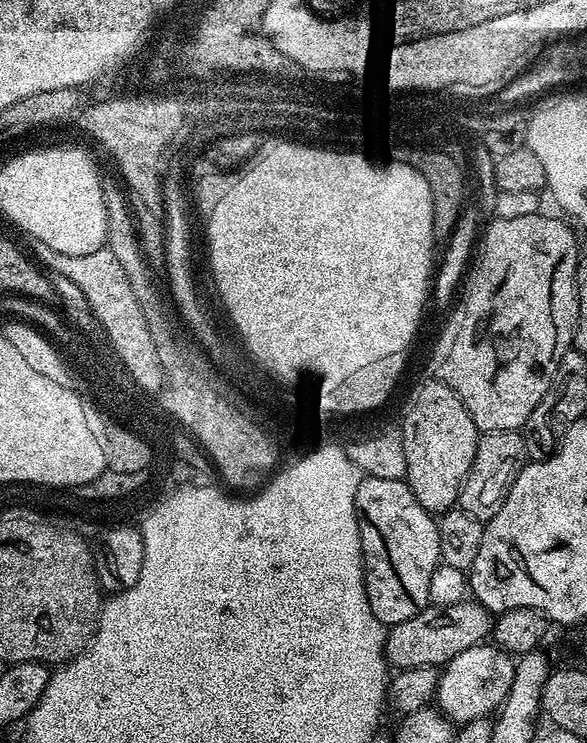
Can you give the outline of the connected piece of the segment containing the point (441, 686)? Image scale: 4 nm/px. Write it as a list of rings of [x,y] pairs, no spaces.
[[[481,642],[470,646],[470,650],[462,650],[462,654],[450,658],[450,662],[443,665],[440,672],[440,681],[436,687],[435,699],[439,711],[449,721],[455,722],[460,726],[470,723],[474,718],[491,717],[504,703],[507,695],[510,694],[511,684],[514,682],[515,666],[516,660],[505,652],[503,648],[492,642]]]

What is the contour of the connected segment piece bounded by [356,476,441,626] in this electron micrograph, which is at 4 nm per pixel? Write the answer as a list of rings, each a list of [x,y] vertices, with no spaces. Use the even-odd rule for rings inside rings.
[[[364,476],[356,491],[356,506],[362,506],[366,514],[370,514],[370,518],[376,522],[376,526],[382,528],[386,542],[390,544],[392,560],[396,564],[400,582],[408,580],[408,584],[404,586],[410,588],[406,596],[402,592],[402,598],[392,602],[390,606],[380,604],[380,608],[374,609],[374,618],[378,618],[378,622],[386,626],[406,622],[406,618],[414,618],[414,614],[429,607],[430,578],[437,565],[441,563],[437,521],[433,513],[427,512],[418,502],[418,498],[414,498],[404,480],[391,480],[390,486],[396,486],[394,492],[398,492],[398,496],[380,496],[380,488],[384,490],[384,482],[376,482],[373,476]]]

